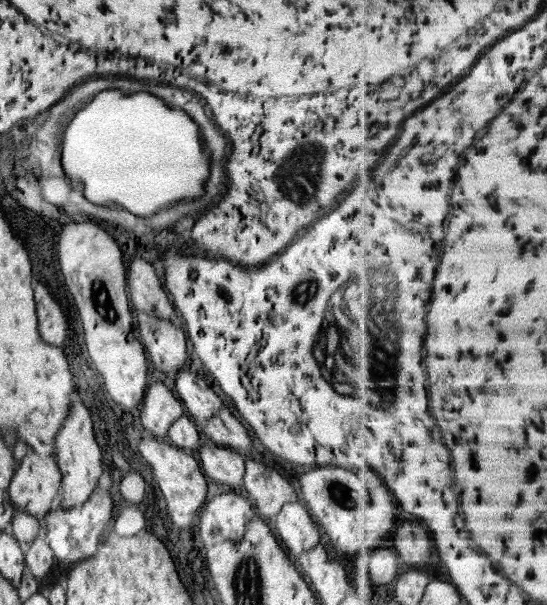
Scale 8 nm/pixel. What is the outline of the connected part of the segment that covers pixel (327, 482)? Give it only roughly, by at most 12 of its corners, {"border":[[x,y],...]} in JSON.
{"border":[[344,468],[300,478],[307,510],[332,548],[346,554],[390,546],[384,534],[352,540],[356,506],[372,486]]}

